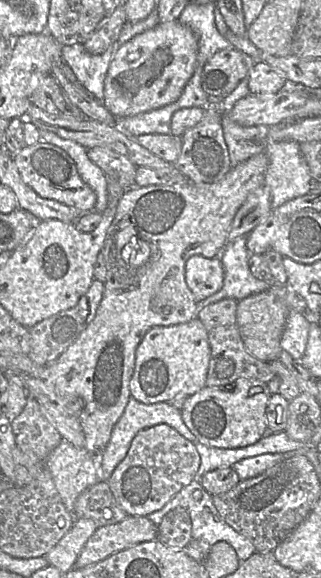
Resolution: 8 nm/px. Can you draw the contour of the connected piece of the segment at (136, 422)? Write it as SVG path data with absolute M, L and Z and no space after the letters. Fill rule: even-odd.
M131 396L124 410L123 415L115 424L110 440L104 450L100 453L100 464L102 464L103 479L108 481L118 464L126 457L134 437L143 429L150 428L159 424L167 424L176 429L186 439L196 444L196 436L185 425L181 410L172 406L168 402L158 402L145 404L139 402Z

